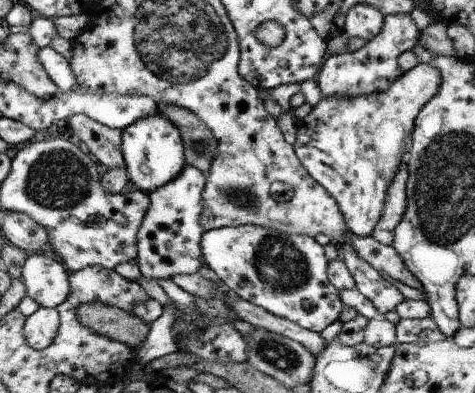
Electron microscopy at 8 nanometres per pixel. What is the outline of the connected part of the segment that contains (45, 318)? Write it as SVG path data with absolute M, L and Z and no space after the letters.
M40 306L37 311L26 317L23 333L30 347L40 350L53 343L57 329L59 329L57 309Z

